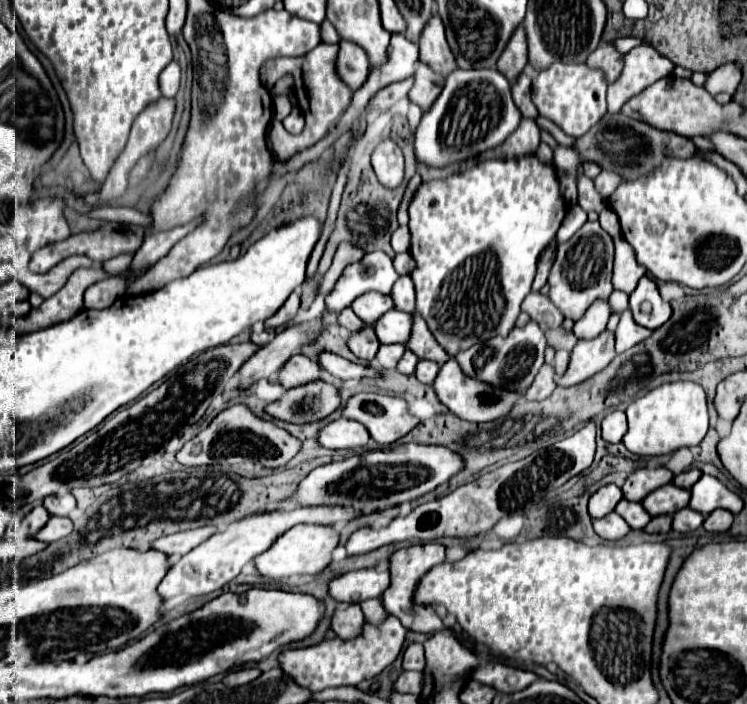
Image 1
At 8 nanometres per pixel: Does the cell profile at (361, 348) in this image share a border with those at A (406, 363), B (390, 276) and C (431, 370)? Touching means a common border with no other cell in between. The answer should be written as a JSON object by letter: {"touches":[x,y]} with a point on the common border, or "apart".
{"A":"apart","B":"apart","C":"apart"}

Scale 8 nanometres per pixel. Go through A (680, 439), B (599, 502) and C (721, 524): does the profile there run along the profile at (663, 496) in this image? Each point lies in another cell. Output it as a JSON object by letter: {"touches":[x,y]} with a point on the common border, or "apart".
{"A":"apart","B":"apart","C":"apart"}

